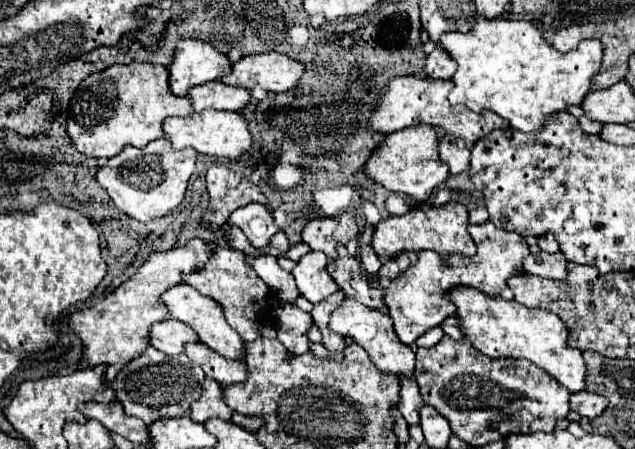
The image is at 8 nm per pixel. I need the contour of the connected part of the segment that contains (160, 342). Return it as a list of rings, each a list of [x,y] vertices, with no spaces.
[[[164,319],[152,327],[152,347],[156,347],[158,351],[178,355],[184,353],[184,345],[192,341],[200,341],[200,339],[182,321]]]

